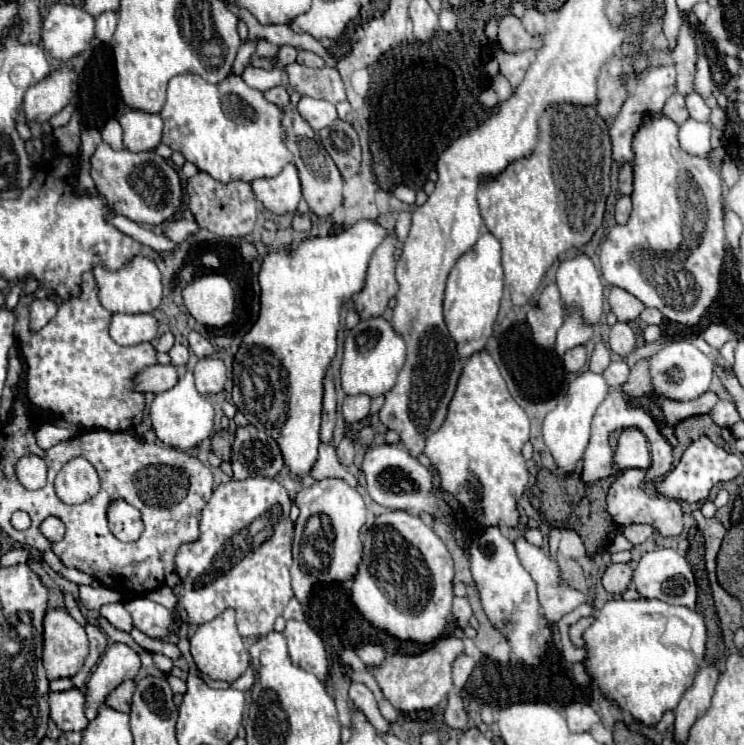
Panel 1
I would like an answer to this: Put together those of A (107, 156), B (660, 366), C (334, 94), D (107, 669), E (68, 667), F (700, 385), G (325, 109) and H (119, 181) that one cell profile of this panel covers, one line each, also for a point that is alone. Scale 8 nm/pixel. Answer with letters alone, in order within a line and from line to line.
A H
B F
C
D
E
G

